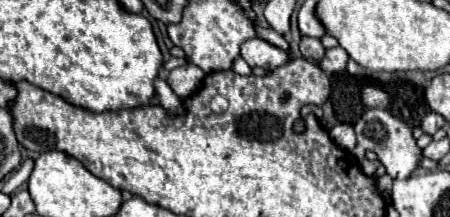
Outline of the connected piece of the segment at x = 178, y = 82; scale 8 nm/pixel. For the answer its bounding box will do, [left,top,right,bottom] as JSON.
[168,62,204,98]

